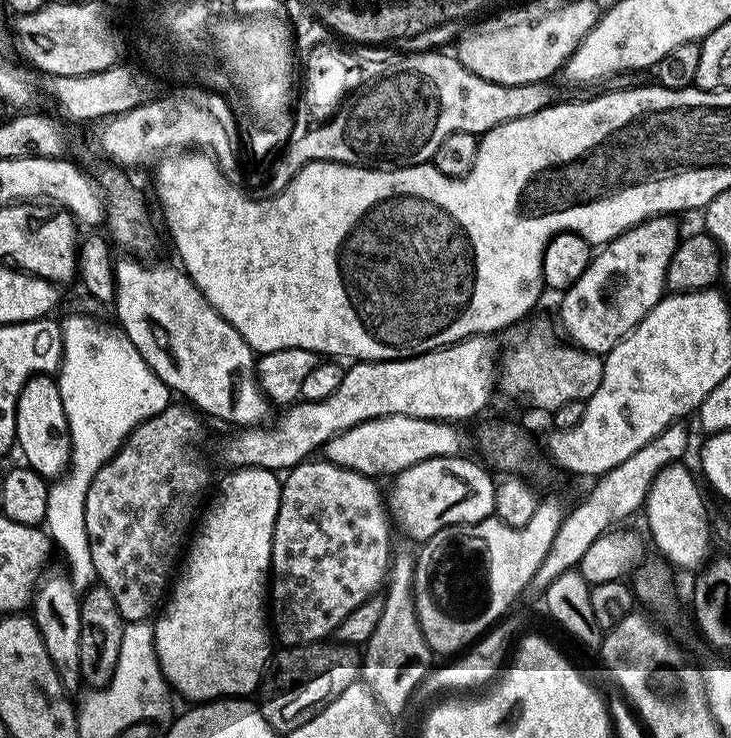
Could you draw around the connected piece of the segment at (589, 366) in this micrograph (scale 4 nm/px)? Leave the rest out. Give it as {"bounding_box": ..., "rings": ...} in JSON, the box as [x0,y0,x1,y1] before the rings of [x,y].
{"bounding_box":[498,324,603,414],"rings":[[[536,324],[513,348],[505,352],[503,349],[498,360],[499,391],[525,400],[532,408],[545,408],[548,414],[558,406],[566,406],[566,402],[589,400],[602,382],[603,359],[597,353],[583,352],[575,344],[560,340],[556,340],[550,325]]]}

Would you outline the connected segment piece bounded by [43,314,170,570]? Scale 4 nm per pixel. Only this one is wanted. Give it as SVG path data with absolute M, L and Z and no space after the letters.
M68 314L60 324L59 343L62 355L58 365L58 383L62 394L62 406L66 410L66 422L70 430L72 443L72 463L67 472L49 487L46 498L46 518L43 527L49 540L64 555L64 560L72 568L91 569L90 538L86 534L86 490L90 490L90 482L94 482L94 474L102 470L102 466L116 451L124 445L128 435L142 422L154 418L154 414L162 414L170 403L170 389L146 366L142 354L130 342L130 338L111 323L103 324L95 315Z

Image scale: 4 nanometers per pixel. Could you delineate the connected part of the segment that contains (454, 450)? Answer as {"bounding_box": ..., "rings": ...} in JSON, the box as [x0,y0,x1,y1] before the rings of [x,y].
{"bounding_box":[322,416,465,478],"rings":[[[409,416],[374,418],[330,438],[322,449],[322,456],[332,464],[360,472],[363,476],[394,478],[402,470],[418,466],[418,462],[461,455],[465,451],[464,436],[456,428],[459,427],[447,420],[427,420]]]}

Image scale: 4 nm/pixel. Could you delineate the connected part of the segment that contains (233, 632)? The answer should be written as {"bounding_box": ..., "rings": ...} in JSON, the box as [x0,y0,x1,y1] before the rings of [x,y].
{"bounding_box":[152,468,282,700],"rings":[[[238,468],[227,474],[229,476],[221,482],[212,505],[210,500],[199,517],[198,527],[187,545],[179,569],[180,577],[178,572],[162,611],[152,624],[156,657],[164,679],[173,693],[181,692],[188,700],[248,696],[251,692],[253,695],[260,687],[273,651],[274,640],[266,615],[266,597],[270,592],[272,539],[274,522],[278,518],[282,480],[270,468]]]}

